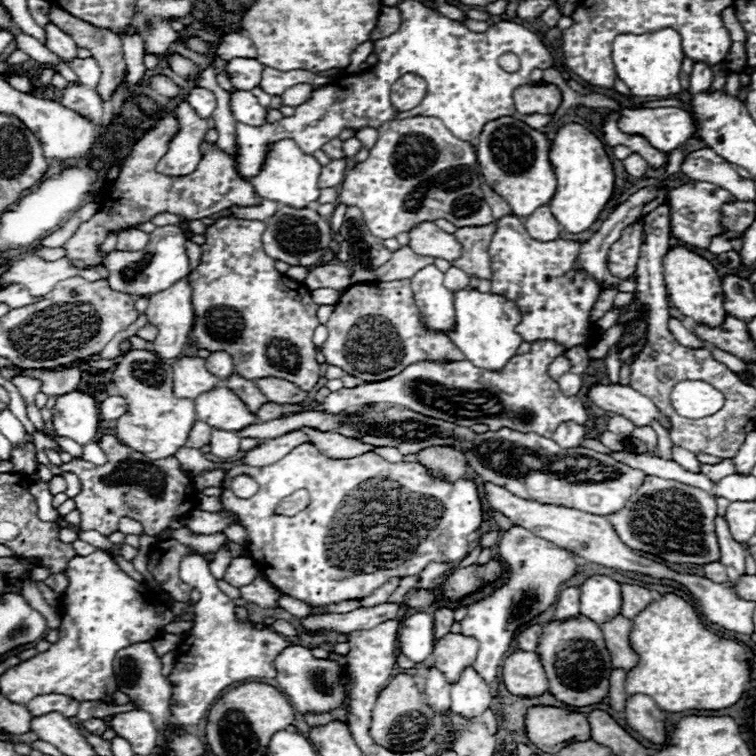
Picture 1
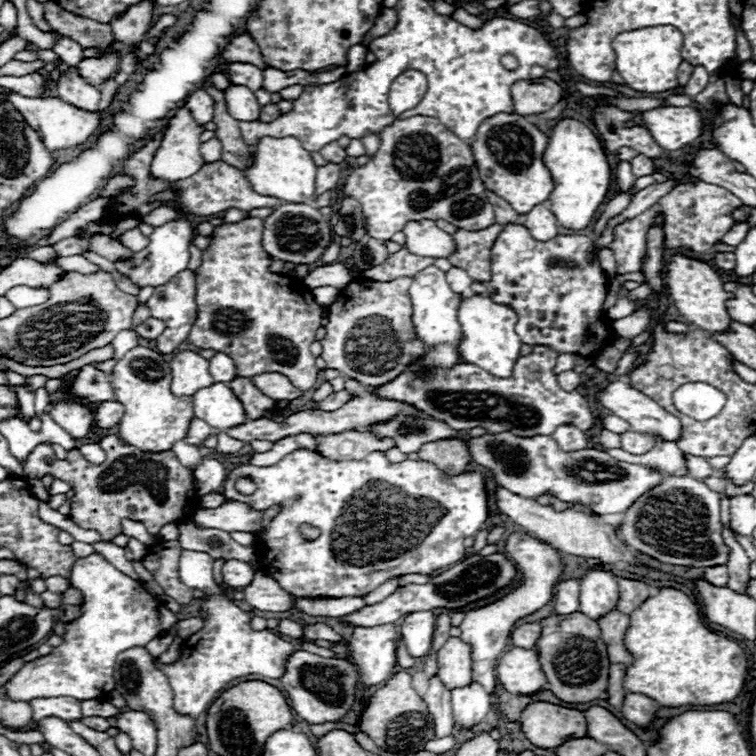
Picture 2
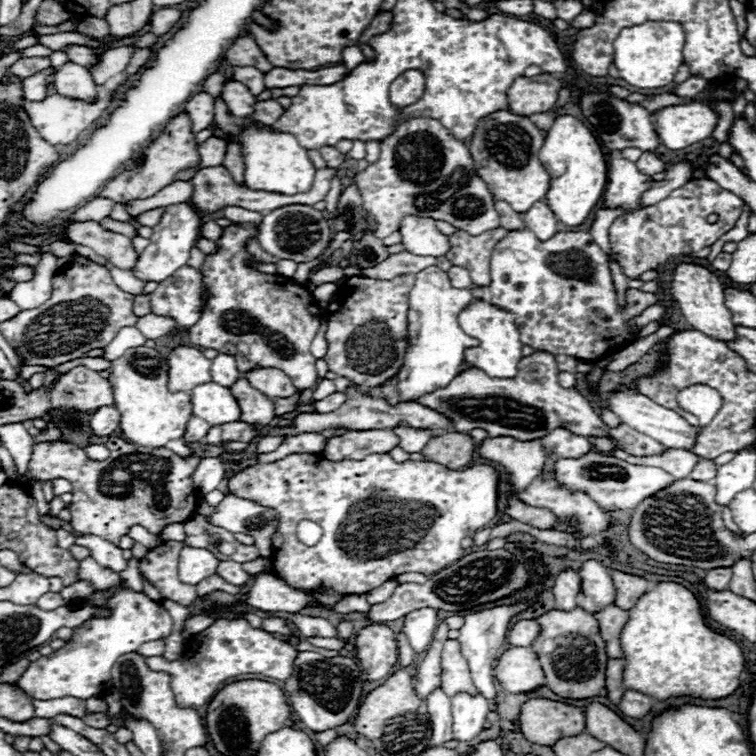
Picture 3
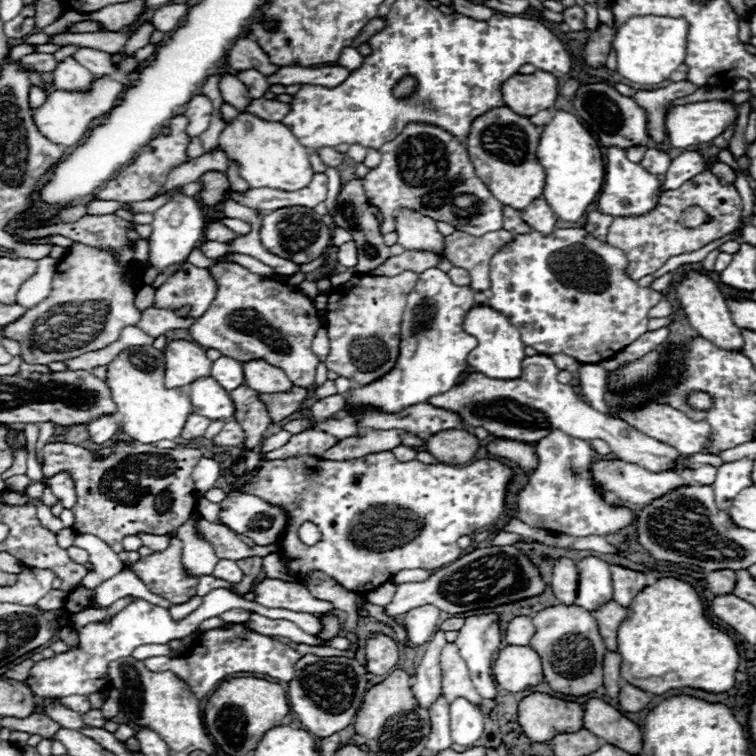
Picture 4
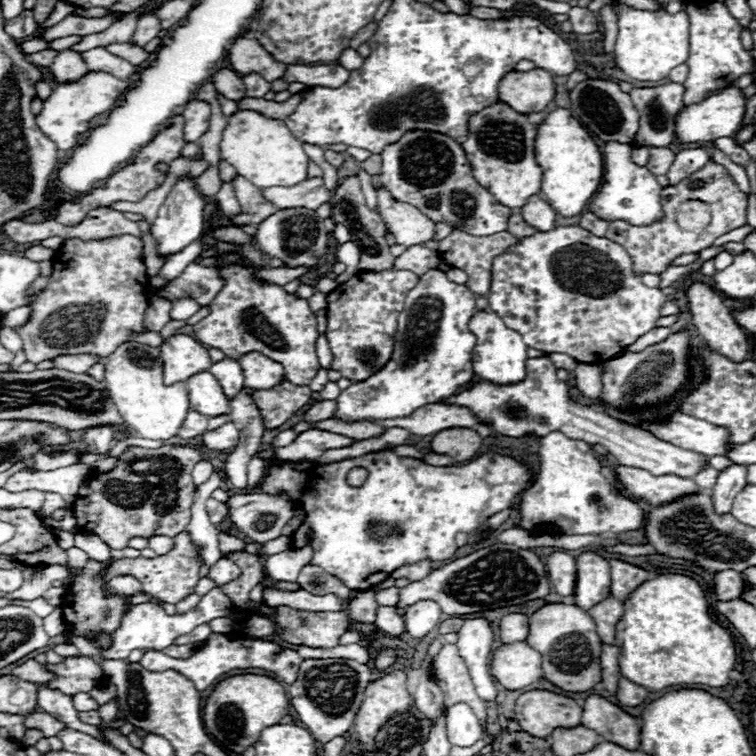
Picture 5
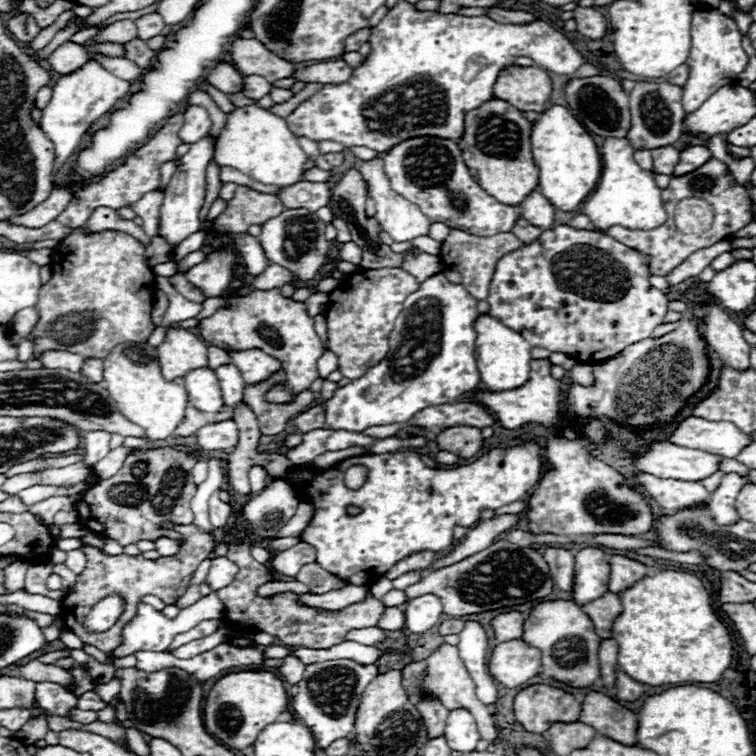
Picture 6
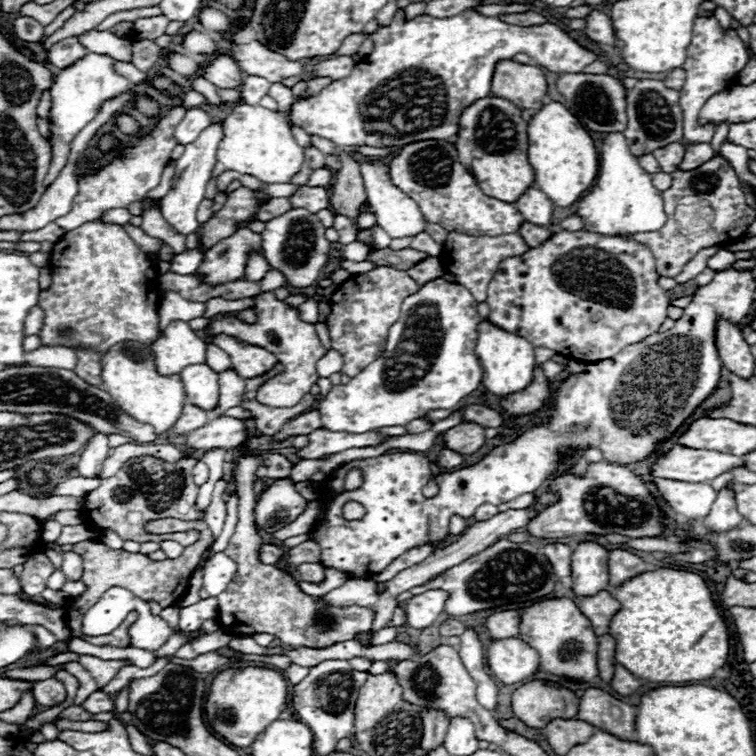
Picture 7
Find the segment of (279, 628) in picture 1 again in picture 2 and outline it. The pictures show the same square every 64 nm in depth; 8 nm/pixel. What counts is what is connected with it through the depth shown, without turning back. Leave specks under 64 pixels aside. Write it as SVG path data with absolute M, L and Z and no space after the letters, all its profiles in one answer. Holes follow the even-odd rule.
M280 619L275 630L280 634L294 638L300 638L303 636L301 626L291 619Z

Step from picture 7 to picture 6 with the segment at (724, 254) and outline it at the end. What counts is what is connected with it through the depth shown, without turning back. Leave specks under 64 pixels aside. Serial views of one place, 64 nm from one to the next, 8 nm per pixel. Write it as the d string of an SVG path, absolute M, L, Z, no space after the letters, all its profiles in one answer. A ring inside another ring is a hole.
M724 252L724 254L720 254L720 256L716 256L712 262L710 262L710 266L714 268L714 270L724 270L724 268L728 268L728 266L732 266L736 262L736 258L730 254L730 252Z

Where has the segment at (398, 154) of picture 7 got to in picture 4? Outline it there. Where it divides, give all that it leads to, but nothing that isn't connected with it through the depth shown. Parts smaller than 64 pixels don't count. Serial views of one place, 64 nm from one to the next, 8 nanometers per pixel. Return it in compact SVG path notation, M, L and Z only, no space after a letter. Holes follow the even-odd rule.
M408 124L396 140L380 148L382 162L370 170L362 180L366 196L372 198L372 206L380 216L382 232L394 232L392 212L400 206L416 208L424 216L436 222L448 222L456 230L472 236L484 236L488 232L502 230L502 204L490 194L486 184L476 176L468 158L466 146L452 134L430 124ZM460 194L472 194L478 200L456 200Z

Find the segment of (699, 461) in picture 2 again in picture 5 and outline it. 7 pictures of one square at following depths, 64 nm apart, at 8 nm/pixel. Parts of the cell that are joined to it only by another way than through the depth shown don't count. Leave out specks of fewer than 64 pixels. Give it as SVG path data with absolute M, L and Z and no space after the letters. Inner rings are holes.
M706 468L704 472L700 472L700 476L694 476L694 482L696 482L700 488L704 488L704 490L712 490L714 484L716 484L718 474L720 474L720 472L714 470L714 468Z

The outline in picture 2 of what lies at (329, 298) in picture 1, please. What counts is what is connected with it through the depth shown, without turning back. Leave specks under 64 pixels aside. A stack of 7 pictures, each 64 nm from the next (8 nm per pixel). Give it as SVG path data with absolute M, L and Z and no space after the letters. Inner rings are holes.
M320 286L320 288L314 288L314 290L312 290L312 296L314 296L314 300L316 300L320 306L330 306L330 304L336 300L338 292L340 292L340 290L336 290L334 286Z

